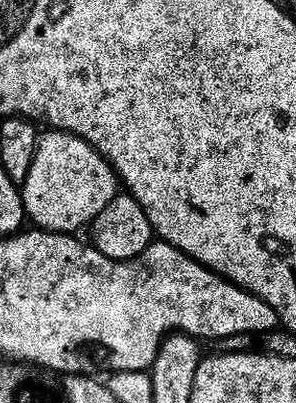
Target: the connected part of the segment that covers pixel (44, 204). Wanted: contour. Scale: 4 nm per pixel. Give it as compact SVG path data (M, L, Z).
M64 130L49 133L39 137L32 172L28 172L28 180L21 183L20 193L25 217L34 221L39 231L57 236L82 230L98 219L119 195L120 178L115 167L103 155L102 159L87 139Z

